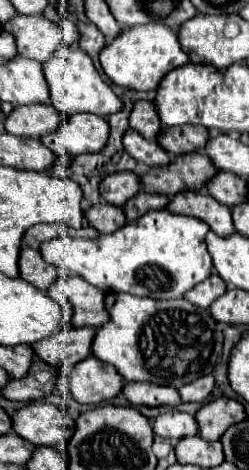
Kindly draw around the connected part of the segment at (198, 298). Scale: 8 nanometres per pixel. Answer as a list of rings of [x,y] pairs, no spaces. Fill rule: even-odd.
[[[212,272],[204,282],[196,284],[192,290],[188,290],[184,294],[184,298],[190,300],[192,304],[200,306],[200,308],[208,308],[218,296],[224,294],[224,290],[226,290],[224,280],[216,272]]]

